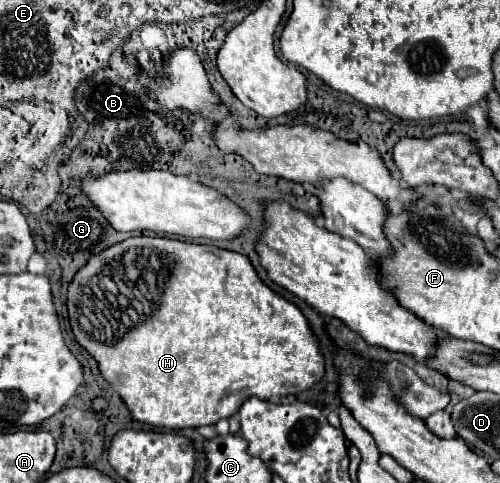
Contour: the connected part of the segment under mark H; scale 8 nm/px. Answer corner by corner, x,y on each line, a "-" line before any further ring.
132,237
122,243
116,243
104,249
100,255
94,255
74,275
68,287
68,317
70,317
72,331
76,335
76,341
88,353
94,355
94,359
100,365
100,373
110,381
114,391
122,395
132,417
160,429
186,429
186,427
214,425
220,419
228,419
236,415
248,397
256,395
266,401
280,401
282,397
308,391
324,377
324,355
320,351
320,339
312,331
302,311
294,303
286,301
282,295
272,291
258,277
254,265
250,263
246,255
212,247
212,245
196,245
196,243
186,243
178,239
166,239
166,237

